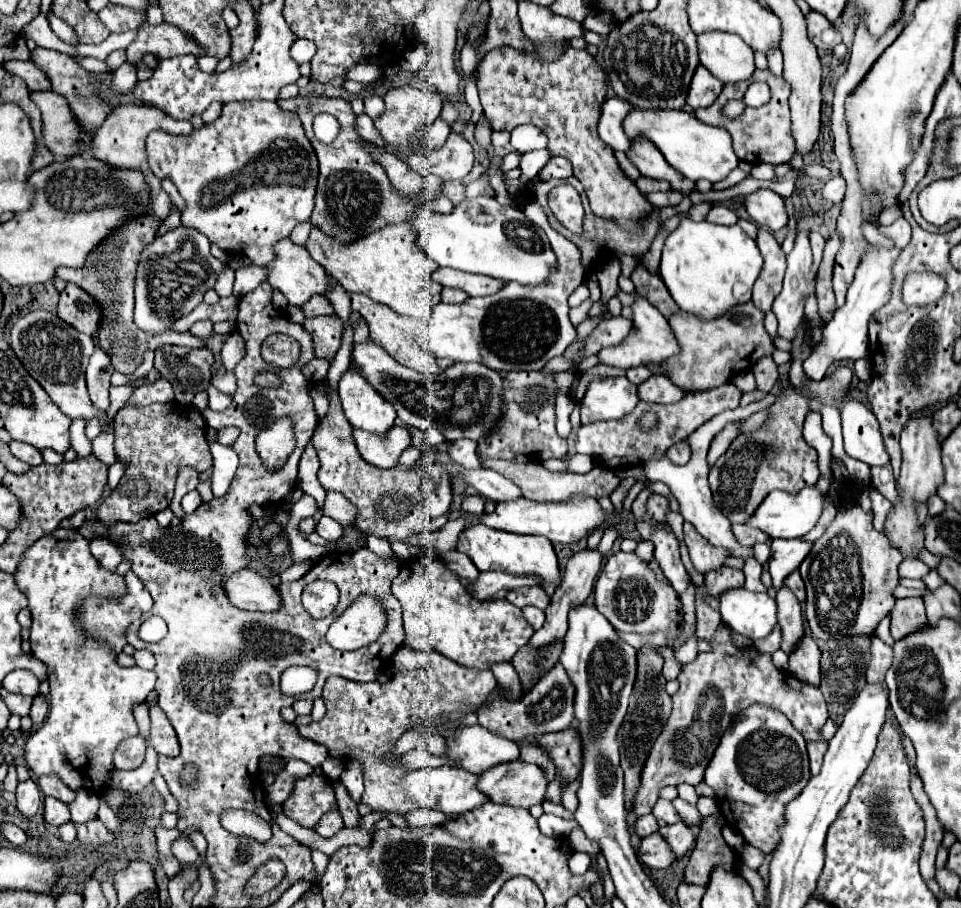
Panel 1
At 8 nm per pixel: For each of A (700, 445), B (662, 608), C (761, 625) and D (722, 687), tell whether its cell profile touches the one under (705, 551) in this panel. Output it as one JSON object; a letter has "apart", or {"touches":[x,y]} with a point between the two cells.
{"A":{"touches":[706,538]},"B":"apart","C":"apart","D":"apart"}

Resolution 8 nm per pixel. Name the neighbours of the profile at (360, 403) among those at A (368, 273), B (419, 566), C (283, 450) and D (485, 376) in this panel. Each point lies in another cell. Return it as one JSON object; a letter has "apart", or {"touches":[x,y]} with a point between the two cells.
{"A":"apart","B":"apart","C":"apart","D":{"touches":[376,391]}}

